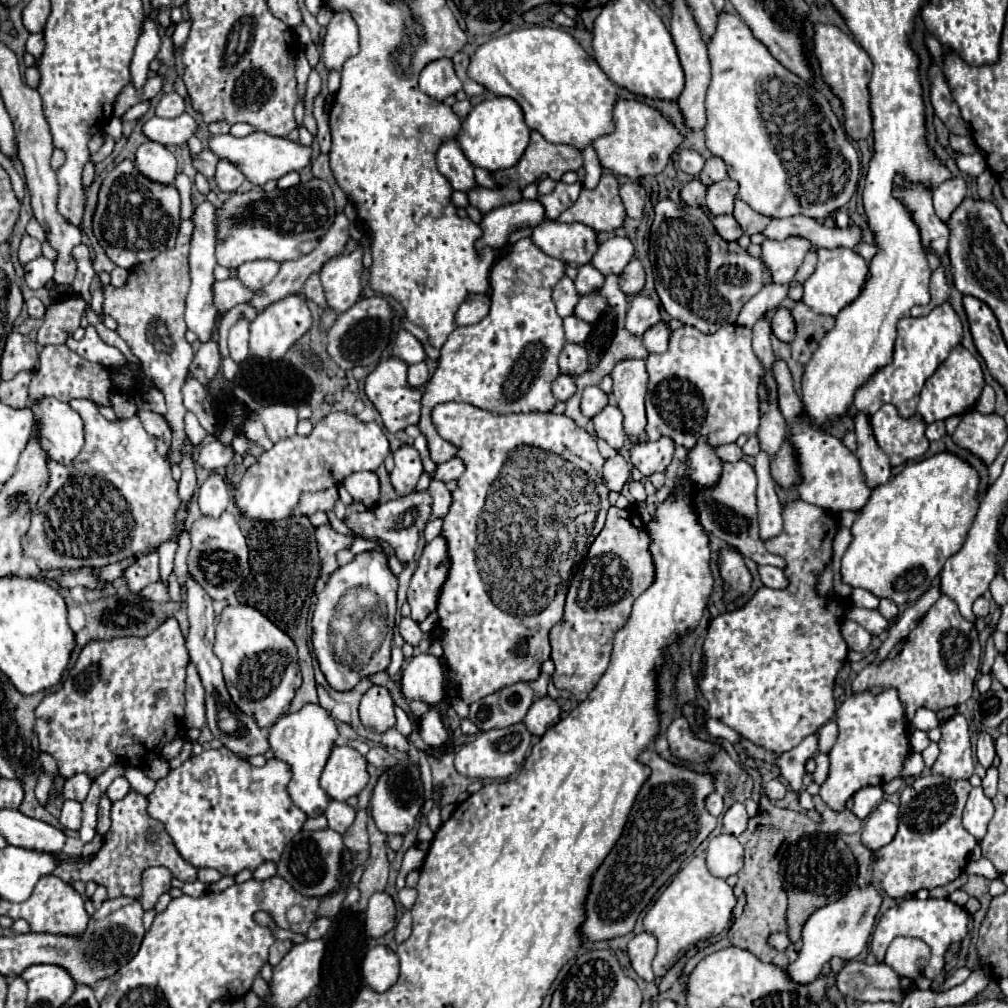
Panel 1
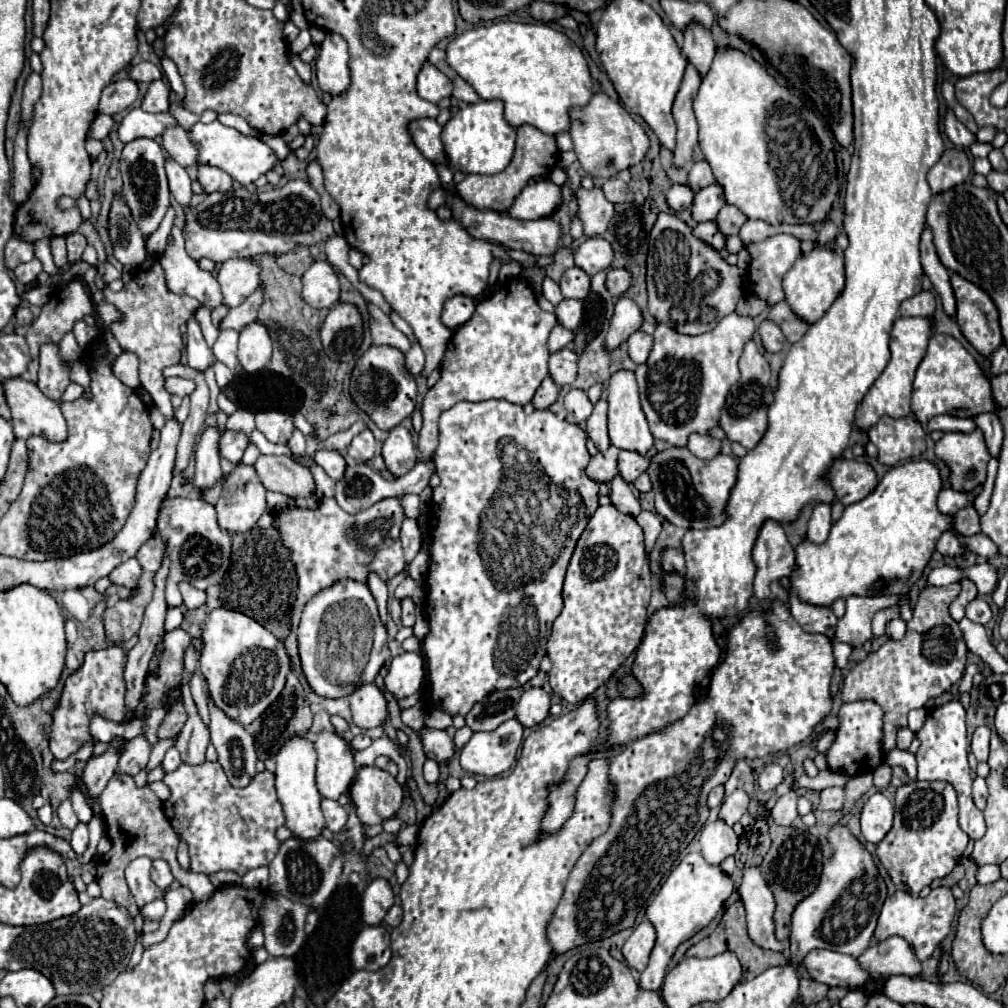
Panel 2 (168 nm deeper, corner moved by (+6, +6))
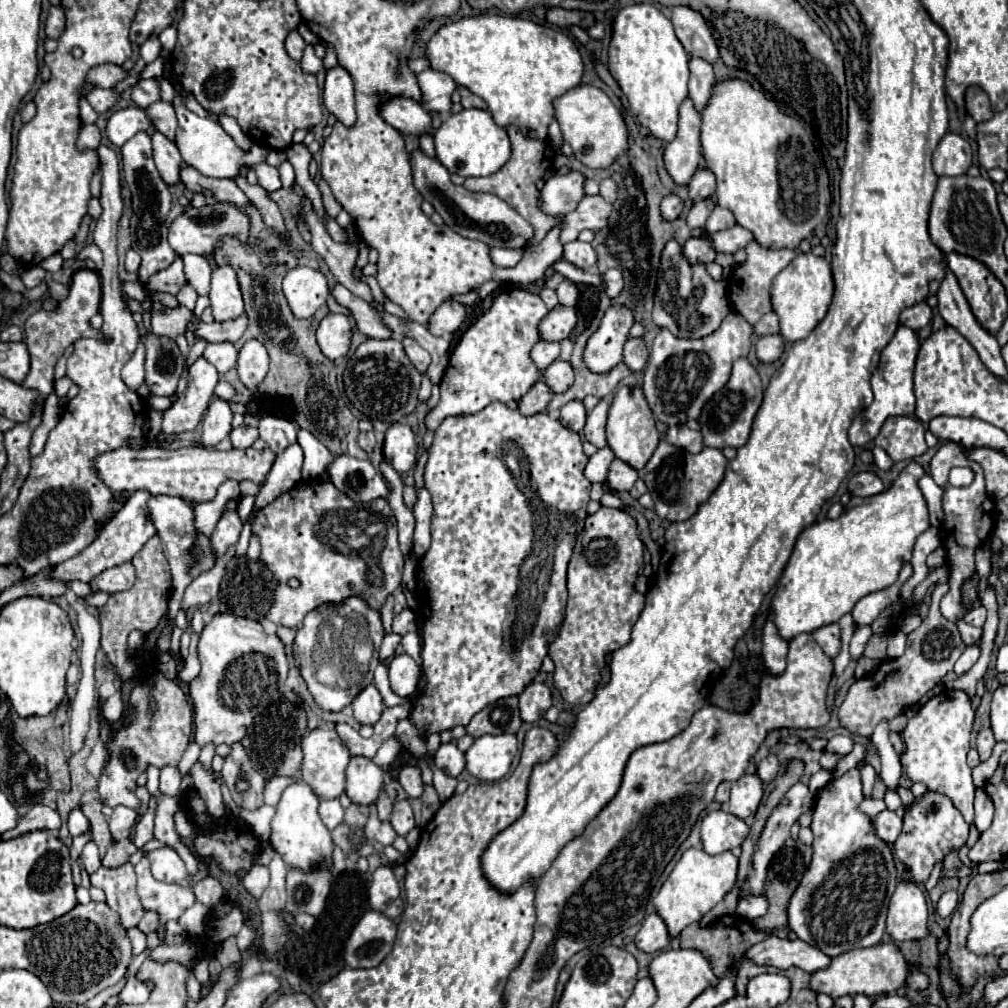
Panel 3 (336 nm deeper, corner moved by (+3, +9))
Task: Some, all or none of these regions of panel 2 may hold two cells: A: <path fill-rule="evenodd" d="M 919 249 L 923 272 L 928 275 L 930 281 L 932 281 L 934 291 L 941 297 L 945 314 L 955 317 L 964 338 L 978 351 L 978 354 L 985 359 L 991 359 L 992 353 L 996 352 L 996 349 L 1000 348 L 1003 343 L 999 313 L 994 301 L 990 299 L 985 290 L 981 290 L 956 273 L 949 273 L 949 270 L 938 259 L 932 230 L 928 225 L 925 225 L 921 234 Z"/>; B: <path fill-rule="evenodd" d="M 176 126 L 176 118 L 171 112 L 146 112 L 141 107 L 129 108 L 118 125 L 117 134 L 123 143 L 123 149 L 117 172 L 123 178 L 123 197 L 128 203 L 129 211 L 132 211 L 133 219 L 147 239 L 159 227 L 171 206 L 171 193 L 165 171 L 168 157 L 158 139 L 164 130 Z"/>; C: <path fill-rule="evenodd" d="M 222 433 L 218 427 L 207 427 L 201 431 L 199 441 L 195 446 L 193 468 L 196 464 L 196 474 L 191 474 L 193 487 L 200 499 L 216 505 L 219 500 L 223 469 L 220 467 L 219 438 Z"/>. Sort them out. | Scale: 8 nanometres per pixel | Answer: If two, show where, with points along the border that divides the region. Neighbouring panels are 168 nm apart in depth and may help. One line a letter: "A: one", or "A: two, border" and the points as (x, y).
A: two, border (951, 273), (949, 280), (954, 296), (954, 315)
B: two, border (157, 139), (136, 137), (123, 145)
C: two, border (221, 482), (217, 481), (211, 487), (198, 494)

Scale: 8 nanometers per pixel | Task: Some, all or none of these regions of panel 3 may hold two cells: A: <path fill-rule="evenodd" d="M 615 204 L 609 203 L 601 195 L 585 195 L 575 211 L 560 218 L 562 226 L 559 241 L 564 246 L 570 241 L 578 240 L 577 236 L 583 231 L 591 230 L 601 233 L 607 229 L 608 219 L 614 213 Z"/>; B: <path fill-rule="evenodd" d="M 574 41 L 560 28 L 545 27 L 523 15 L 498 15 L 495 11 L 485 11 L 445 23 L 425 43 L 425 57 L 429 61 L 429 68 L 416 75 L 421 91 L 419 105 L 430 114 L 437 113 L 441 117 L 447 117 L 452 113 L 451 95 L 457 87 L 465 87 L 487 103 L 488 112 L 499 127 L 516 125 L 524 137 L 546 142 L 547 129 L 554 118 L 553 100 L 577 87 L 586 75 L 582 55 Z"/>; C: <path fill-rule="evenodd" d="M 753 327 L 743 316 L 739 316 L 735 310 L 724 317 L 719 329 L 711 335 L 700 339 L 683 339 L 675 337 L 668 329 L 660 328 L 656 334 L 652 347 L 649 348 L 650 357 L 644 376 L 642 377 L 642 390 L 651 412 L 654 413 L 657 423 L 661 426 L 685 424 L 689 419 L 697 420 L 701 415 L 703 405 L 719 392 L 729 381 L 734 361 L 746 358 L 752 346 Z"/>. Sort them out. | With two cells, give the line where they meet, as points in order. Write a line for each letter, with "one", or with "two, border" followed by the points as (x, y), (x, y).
A: one
B: two, border (429, 68), (444, 72), (454, 82), (456, 87)
C: one

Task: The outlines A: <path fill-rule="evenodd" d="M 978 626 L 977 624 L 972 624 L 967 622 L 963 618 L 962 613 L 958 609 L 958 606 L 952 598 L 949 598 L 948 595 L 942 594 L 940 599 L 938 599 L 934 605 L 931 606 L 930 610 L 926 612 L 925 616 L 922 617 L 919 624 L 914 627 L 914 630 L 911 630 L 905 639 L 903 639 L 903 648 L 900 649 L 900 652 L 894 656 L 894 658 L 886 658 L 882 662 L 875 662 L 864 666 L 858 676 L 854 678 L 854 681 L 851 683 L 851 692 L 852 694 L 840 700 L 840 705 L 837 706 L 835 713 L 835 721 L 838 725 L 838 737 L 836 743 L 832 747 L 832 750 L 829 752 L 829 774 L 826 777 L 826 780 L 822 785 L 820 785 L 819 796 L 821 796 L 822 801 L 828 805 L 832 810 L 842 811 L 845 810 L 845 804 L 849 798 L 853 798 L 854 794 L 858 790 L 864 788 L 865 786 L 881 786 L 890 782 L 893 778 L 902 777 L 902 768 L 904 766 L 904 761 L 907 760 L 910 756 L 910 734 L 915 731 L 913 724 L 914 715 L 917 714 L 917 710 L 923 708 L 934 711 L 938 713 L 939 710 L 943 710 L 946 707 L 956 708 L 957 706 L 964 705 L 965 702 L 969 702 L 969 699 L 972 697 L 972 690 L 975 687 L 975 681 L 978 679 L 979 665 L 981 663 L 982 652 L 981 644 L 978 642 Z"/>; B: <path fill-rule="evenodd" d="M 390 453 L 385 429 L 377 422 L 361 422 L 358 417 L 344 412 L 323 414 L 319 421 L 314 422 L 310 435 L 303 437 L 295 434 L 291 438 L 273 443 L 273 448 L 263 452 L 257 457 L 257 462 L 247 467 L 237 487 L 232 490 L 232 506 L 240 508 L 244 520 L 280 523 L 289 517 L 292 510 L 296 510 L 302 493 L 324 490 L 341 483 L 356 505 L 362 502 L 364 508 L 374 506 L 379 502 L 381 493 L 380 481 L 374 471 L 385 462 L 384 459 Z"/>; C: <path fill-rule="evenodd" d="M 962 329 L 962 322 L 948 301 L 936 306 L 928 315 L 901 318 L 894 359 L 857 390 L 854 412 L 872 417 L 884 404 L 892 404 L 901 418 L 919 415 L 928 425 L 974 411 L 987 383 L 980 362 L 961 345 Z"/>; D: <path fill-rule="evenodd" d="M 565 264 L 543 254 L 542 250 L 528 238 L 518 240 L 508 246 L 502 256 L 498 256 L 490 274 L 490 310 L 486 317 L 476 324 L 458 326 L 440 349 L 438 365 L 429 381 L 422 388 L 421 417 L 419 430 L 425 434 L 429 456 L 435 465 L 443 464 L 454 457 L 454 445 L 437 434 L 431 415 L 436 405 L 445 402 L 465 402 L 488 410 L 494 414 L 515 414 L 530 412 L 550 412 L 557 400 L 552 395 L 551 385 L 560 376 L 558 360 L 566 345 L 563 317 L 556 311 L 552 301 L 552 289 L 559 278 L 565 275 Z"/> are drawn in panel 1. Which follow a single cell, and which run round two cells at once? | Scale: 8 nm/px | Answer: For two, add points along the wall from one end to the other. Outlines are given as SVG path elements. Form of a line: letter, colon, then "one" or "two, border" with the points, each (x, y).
A: two, border (851, 695), (867, 691), (880, 693), (892, 688), (902, 706), (906, 731), (909, 734)
B: two, border (373, 471), (353, 471), (343, 482)
C: two, border (960, 345), (956, 345), (925, 380), (917, 401), (917, 414)
D: one

